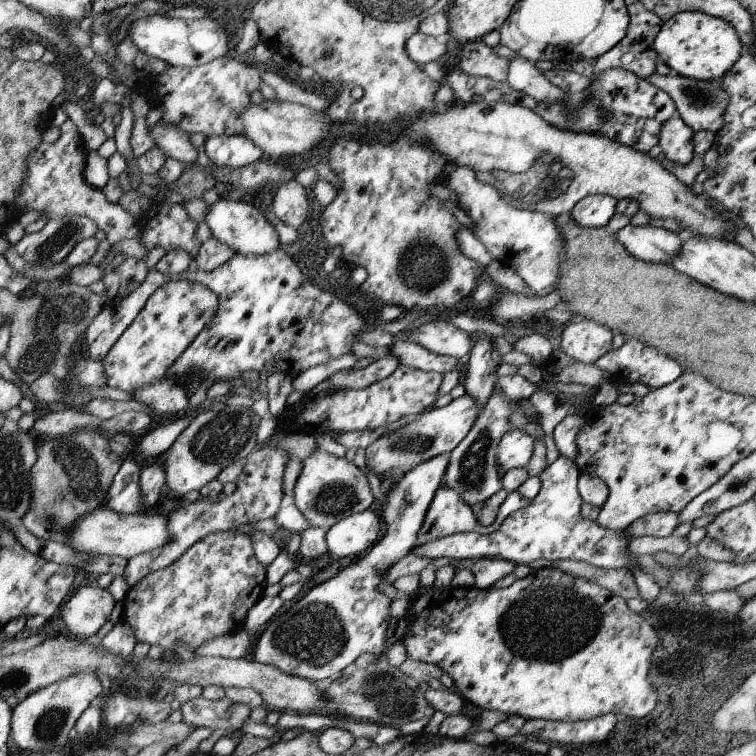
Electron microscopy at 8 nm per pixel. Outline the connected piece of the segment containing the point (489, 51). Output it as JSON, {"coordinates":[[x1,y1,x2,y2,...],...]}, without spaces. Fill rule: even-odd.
{"coordinates":[[475,40,469,44,463,44,459,62,457,62,459,72,473,76,473,78,491,78,495,82,505,82,507,80,507,70,509,70,509,60,499,58,493,48,485,46,483,40]]}

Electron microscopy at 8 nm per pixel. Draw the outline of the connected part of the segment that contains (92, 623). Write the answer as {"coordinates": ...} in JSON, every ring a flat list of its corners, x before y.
{"coordinates":[[81,586,61,604,61,620,77,640,93,636,107,620,115,606,111,594,99,586]]}

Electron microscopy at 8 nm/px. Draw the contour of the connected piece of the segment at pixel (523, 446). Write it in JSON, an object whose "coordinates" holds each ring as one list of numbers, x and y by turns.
{"coordinates":[[521,428,521,430,509,430,497,444,497,466,507,472,507,470,517,470,525,468,533,452,533,438]]}

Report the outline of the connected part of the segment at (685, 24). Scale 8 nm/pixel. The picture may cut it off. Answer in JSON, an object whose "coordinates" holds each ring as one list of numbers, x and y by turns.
{"coordinates":[[681,12,661,26,653,48,657,56,669,66,669,70,677,72,677,76,697,82,721,82,729,68,733,68,743,56,745,46,729,22,703,12]]}

